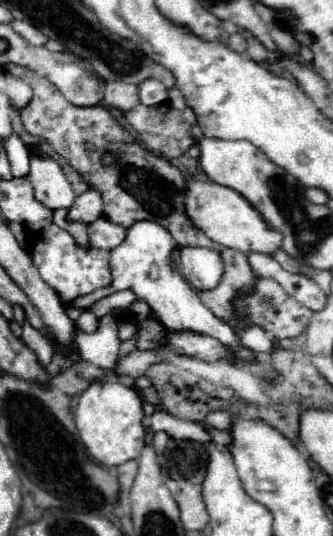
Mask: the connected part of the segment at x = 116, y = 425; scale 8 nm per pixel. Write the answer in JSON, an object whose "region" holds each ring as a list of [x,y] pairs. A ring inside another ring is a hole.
{"region":[[[95,380],[79,398],[79,406],[75,410],[75,424],[83,444],[89,454],[103,466],[119,466],[127,460],[139,458],[145,442],[143,442],[143,400],[135,388],[123,386],[121,382],[111,380]]]}

